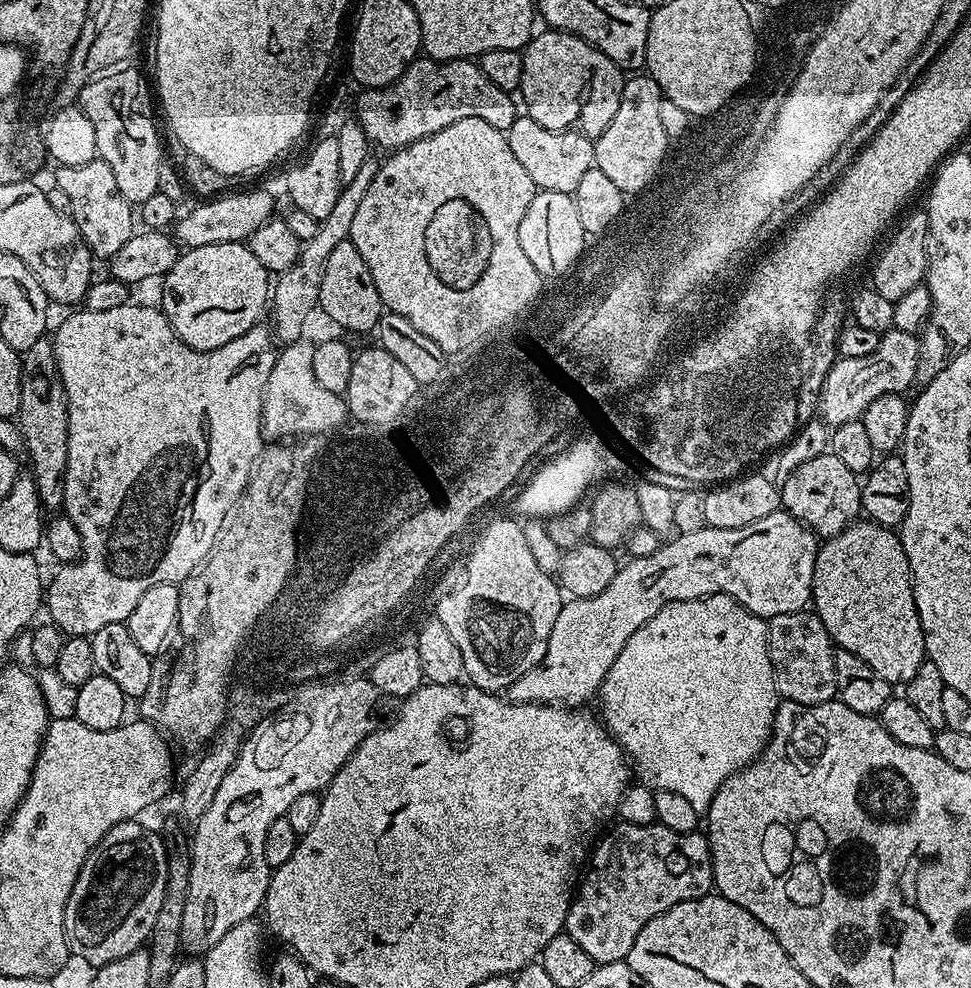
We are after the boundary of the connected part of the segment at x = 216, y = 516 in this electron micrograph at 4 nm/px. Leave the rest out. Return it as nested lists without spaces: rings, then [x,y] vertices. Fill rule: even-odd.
[[[129,302],[122,306],[114,306],[114,310],[98,310],[90,312],[87,310],[76,310],[73,316],[68,316],[56,328],[56,338],[51,341],[53,352],[56,355],[57,370],[60,372],[61,384],[65,390],[65,398],[68,403],[69,414],[69,462],[68,469],[65,472],[65,500],[64,508],[66,515],[72,519],[74,526],[78,530],[78,534],[82,538],[82,546],[84,547],[84,555],[82,557],[82,565],[84,564],[84,572],[72,572],[76,570],[60,570],[56,576],[56,605],[52,608],[51,623],[55,624],[65,637],[69,636],[87,636],[92,637],[98,630],[102,630],[102,626],[110,626],[111,624],[123,624],[127,621],[128,616],[134,610],[134,606],[138,606],[138,598],[142,598],[142,594],[146,594],[146,590],[150,590],[150,586],[162,586],[163,584],[179,585],[181,581],[187,579],[189,575],[195,572],[202,563],[211,555],[216,545],[217,537],[220,536],[221,516],[224,515],[224,509],[228,508],[228,504],[232,503],[233,497],[240,491],[242,486],[246,487],[248,479],[251,476],[251,470],[255,465],[256,459],[259,458],[261,449],[264,448],[266,441],[260,432],[260,423],[262,422],[262,406],[264,405],[264,391],[266,390],[266,382],[270,378],[270,370],[274,370],[274,362],[278,355],[278,344],[274,339],[273,333],[267,327],[263,328],[263,323],[258,322],[250,330],[246,330],[246,334],[242,334],[238,338],[234,338],[234,342],[226,342],[226,346],[218,346],[209,352],[199,352],[190,346],[186,346],[186,342],[182,342],[178,338],[178,334],[170,326],[168,315],[159,307],[151,308],[148,304],[135,304]]]

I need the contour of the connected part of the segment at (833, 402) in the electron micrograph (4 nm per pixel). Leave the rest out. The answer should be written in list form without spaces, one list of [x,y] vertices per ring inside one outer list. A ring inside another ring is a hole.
[[[892,328],[881,335],[878,348],[874,350],[874,354],[868,356],[867,360],[840,358],[835,361],[830,373],[830,382],[824,383],[821,388],[819,419],[829,426],[861,419],[870,402],[893,393],[903,393],[905,391],[903,388],[910,387],[916,378],[916,370],[920,370],[921,366],[919,339],[913,333]]]

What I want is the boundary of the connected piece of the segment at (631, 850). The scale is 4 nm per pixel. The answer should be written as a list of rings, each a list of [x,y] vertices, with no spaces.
[[[658,822],[635,826],[634,830],[624,831],[628,832],[614,837],[613,840],[601,839],[600,849],[598,844],[591,853],[590,863],[575,889],[564,923],[564,932],[570,938],[574,938],[574,942],[578,942],[578,946],[582,946],[582,950],[586,950],[586,954],[590,954],[590,958],[597,965],[621,963],[630,954],[634,938],[638,938],[642,926],[646,926],[650,918],[658,918],[658,914],[670,910],[670,906],[683,900],[709,895],[714,888],[712,851],[708,845],[707,835],[695,831],[683,836]]]

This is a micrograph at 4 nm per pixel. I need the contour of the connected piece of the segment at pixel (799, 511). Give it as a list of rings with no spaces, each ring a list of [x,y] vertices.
[[[825,454],[802,462],[802,466],[798,466],[789,476],[783,477],[779,485],[780,503],[783,511],[804,523],[817,537],[827,538],[838,535],[856,523],[862,512],[860,486],[857,473],[852,472],[846,462],[834,455]]]

